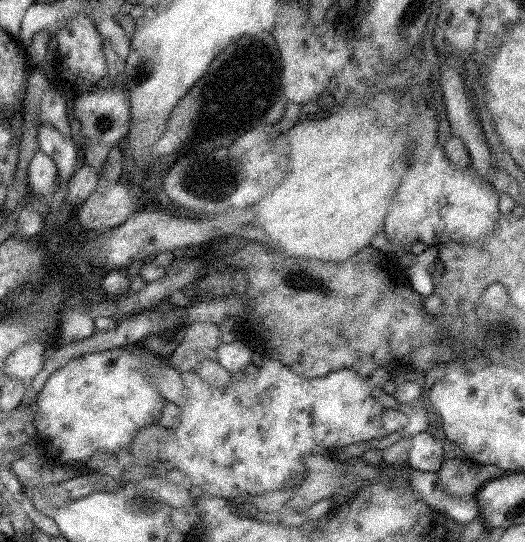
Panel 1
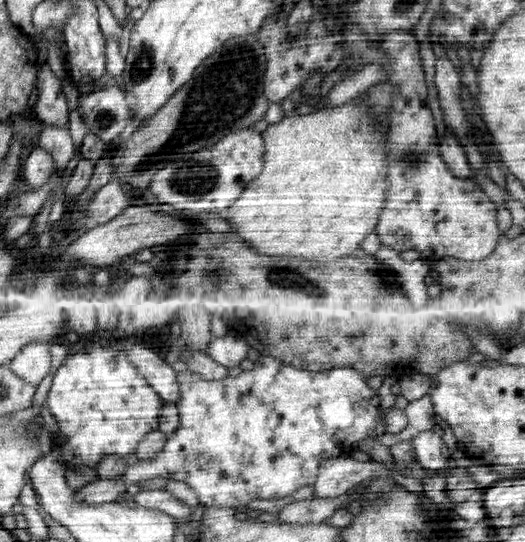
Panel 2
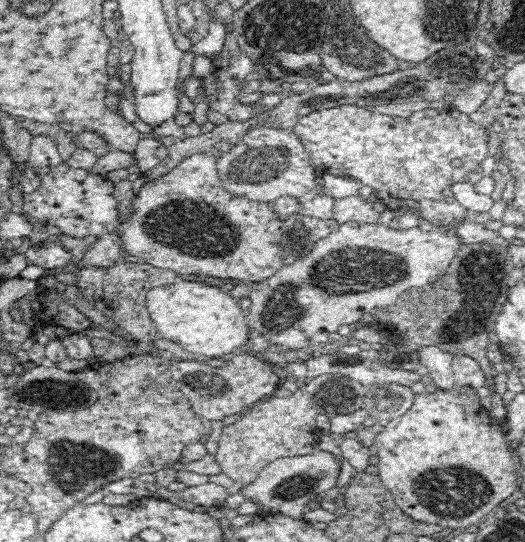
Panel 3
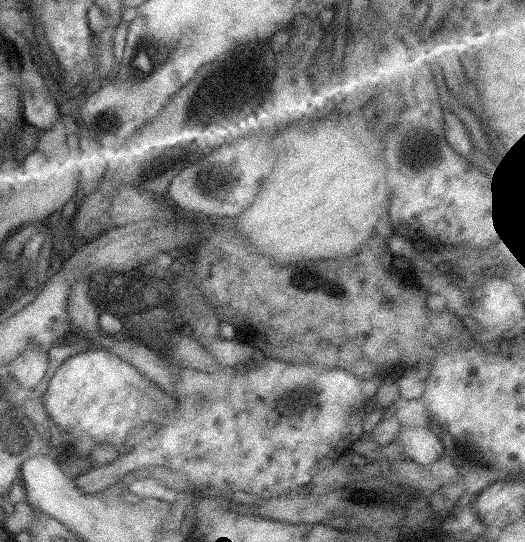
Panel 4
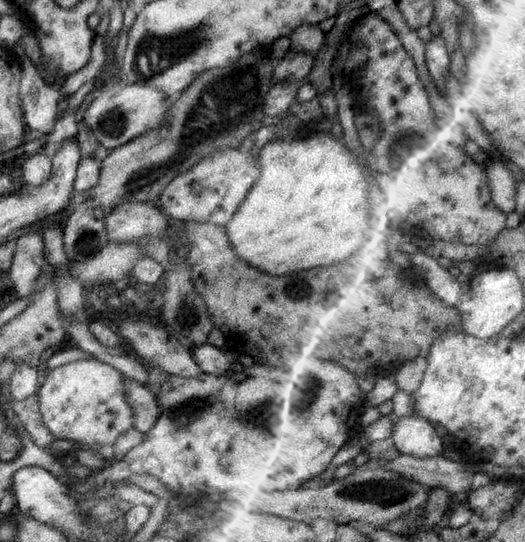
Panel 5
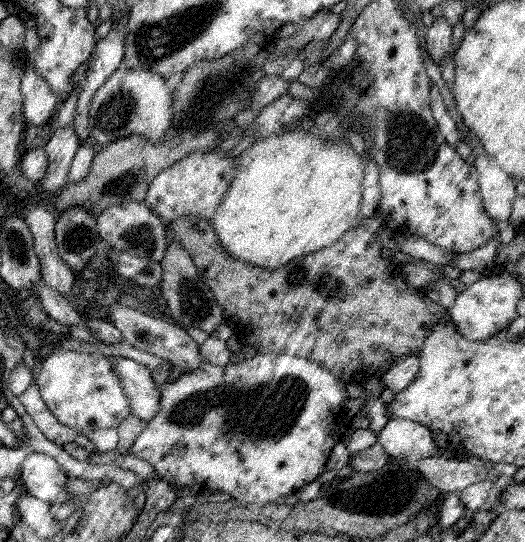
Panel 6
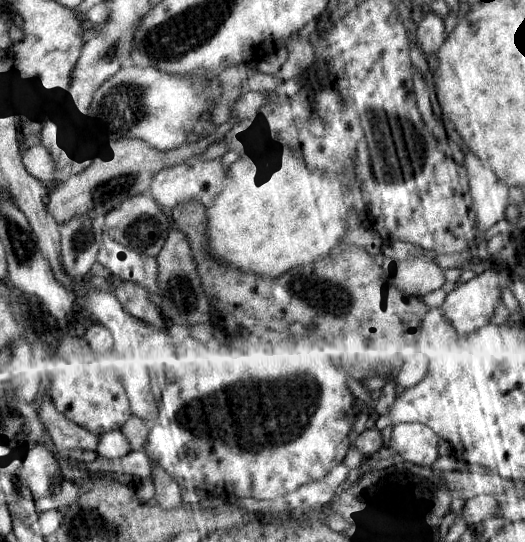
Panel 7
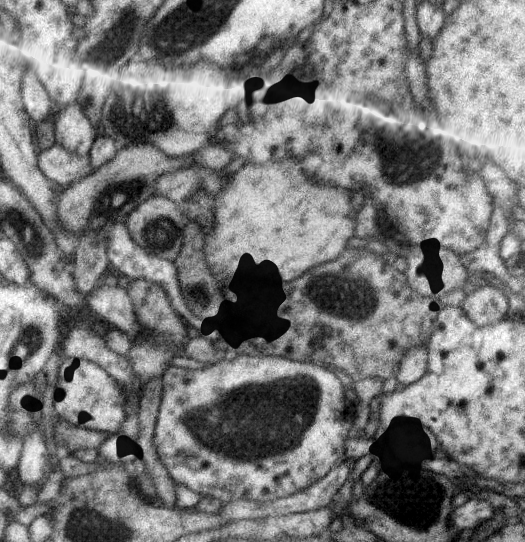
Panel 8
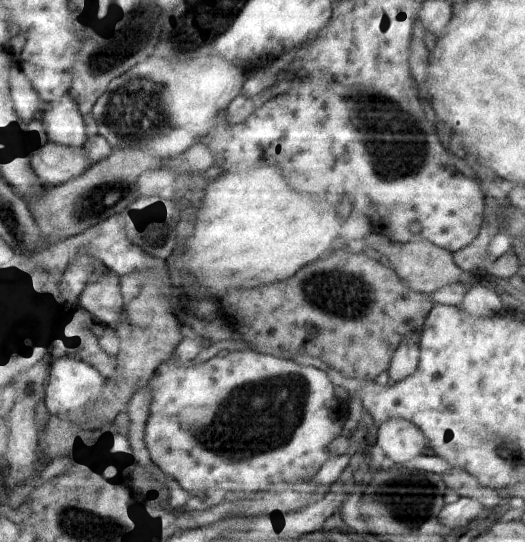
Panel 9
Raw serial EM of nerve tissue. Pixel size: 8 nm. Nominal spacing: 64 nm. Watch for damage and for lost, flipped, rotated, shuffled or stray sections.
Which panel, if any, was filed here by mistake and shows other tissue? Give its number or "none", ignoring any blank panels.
3

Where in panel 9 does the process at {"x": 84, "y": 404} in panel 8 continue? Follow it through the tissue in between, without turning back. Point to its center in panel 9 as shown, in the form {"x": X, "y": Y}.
{"x": 71, "y": 387}

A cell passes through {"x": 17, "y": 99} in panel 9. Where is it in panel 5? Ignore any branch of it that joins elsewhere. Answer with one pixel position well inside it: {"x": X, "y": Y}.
{"x": 40, "y": 100}

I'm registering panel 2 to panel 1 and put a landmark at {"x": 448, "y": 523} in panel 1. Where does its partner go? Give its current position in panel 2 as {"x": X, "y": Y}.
{"x": 458, "y": 521}

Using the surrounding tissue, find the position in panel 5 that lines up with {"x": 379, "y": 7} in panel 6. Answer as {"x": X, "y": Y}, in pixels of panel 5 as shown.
{"x": 370, "y": 21}

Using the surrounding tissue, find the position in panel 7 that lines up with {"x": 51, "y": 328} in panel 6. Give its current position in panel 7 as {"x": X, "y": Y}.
{"x": 54, "y": 332}

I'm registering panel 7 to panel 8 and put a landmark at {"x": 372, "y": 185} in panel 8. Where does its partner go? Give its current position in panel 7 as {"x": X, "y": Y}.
{"x": 356, "y": 184}

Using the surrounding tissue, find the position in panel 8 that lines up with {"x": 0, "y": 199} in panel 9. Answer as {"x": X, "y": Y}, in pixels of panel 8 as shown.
{"x": 8, "y": 201}

